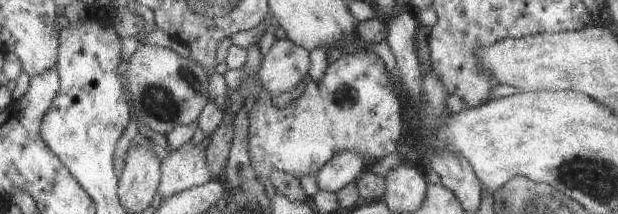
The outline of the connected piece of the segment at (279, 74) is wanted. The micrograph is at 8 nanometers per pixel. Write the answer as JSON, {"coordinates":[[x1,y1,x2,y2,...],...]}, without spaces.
{"coordinates":[[287,38,275,40,259,71,262,89,272,97,292,90,308,74,310,53]]}

